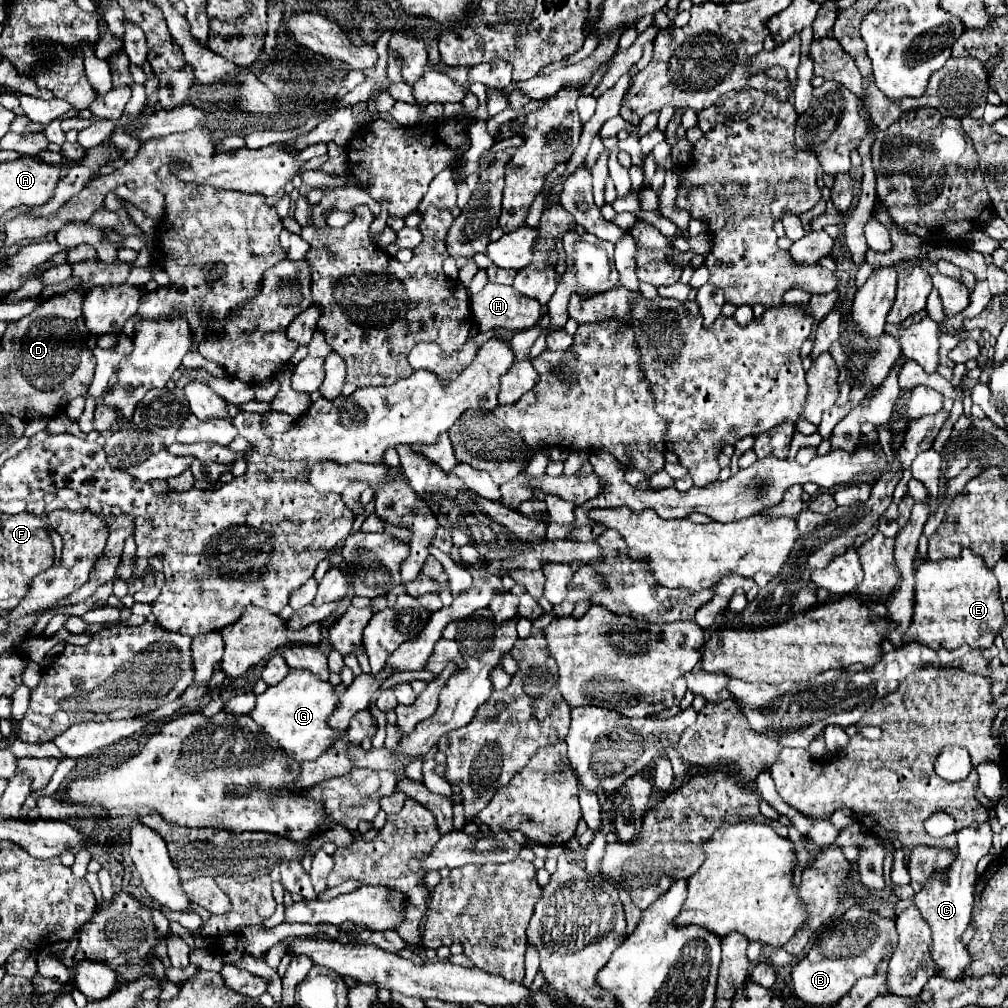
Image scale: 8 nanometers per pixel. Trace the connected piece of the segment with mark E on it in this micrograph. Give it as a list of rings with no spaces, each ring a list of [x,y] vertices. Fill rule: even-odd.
[[[970,550],[956,560],[924,560],[916,568],[916,598],[912,626],[918,626],[920,642],[946,650],[968,644],[970,648],[992,646],[994,636],[1004,628],[1002,602],[998,600],[998,582],[978,556]]]

